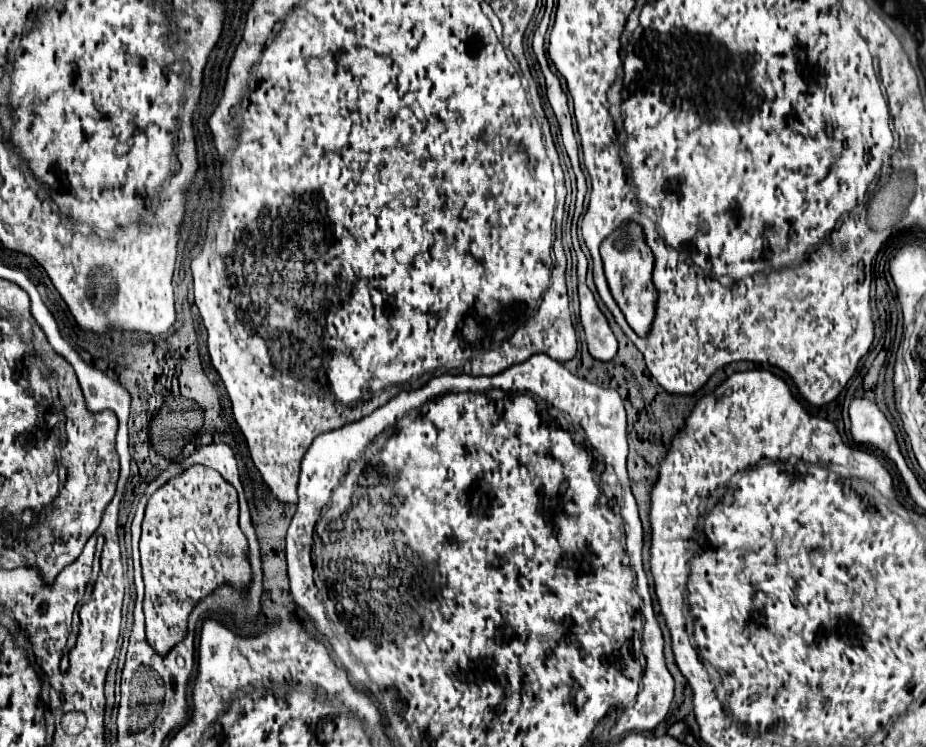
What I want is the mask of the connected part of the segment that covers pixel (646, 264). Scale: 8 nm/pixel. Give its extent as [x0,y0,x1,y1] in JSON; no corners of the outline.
[600,223,658,337]

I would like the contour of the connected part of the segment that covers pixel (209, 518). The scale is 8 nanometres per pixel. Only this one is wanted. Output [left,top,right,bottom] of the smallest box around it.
[140,465,250,655]

